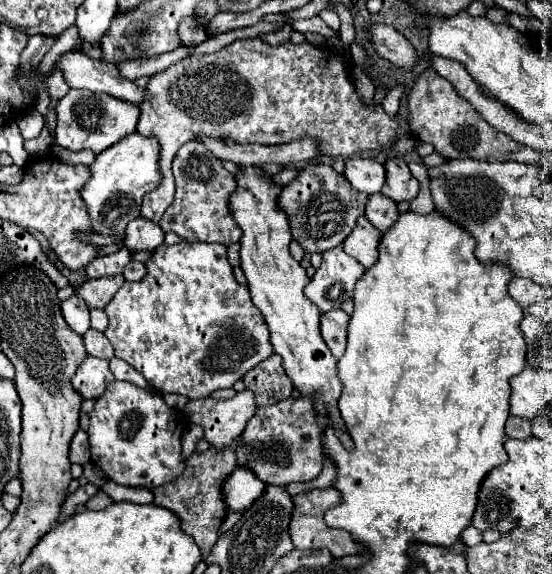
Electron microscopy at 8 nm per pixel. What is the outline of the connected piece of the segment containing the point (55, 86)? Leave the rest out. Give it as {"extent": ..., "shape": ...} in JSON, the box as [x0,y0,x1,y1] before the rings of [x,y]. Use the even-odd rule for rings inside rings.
{"extent":[45,66,69,98],"shape":[[[53,66],[53,72],[49,74],[49,78],[45,80],[51,98],[63,98],[69,90],[65,88],[65,80],[61,80],[61,74],[57,72],[57,66]]]}

